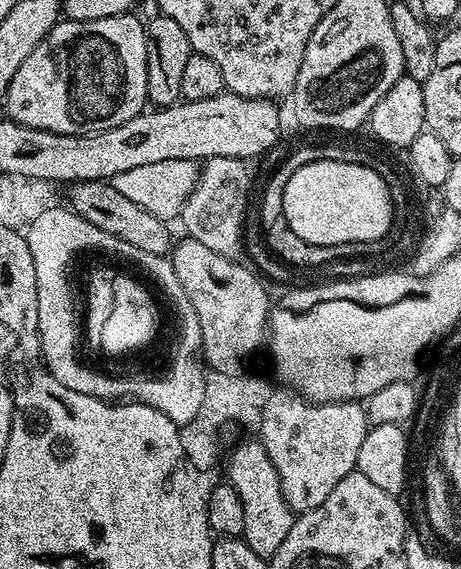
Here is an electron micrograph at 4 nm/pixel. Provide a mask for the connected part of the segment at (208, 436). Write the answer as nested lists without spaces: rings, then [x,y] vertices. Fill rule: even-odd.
[[[214,370],[206,373],[205,396],[201,410],[198,411],[197,418],[182,425],[179,429],[181,434],[181,446],[185,450],[186,457],[189,458],[193,466],[202,472],[212,471],[217,460],[217,450],[212,444],[213,438],[217,434],[219,426],[225,422],[241,422],[258,427],[263,415],[265,406],[269,399],[273,398],[276,389],[274,383],[263,378],[255,378],[245,375],[245,372],[217,372]]]

